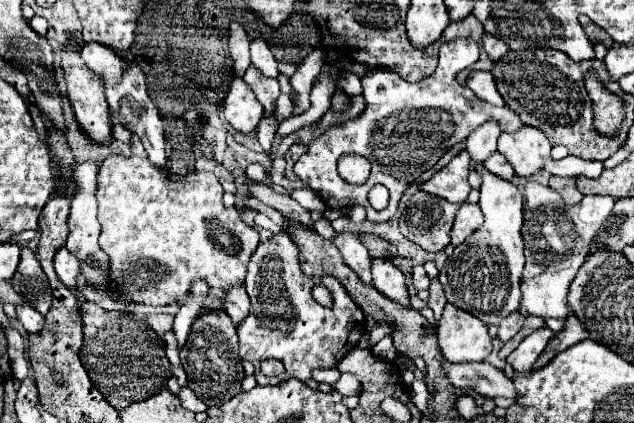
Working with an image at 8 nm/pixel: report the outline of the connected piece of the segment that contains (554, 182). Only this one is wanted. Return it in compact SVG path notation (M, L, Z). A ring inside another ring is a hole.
M552 175L549 178L549 186L562 196L566 206L578 204L578 196L582 196L578 192L576 184L574 184L574 178L562 178L562 176Z

